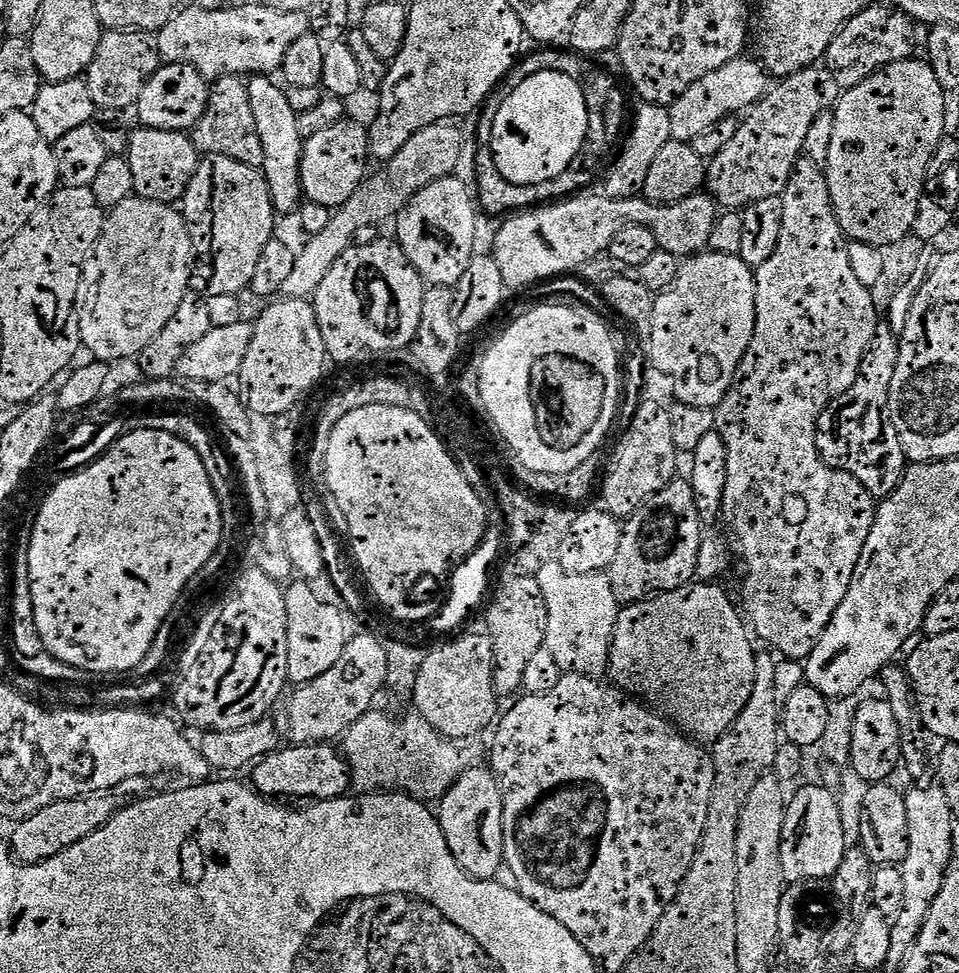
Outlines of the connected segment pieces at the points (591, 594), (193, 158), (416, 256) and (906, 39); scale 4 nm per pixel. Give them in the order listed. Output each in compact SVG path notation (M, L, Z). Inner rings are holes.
M558 562L542 566L538 573L542 594L546 598L548 629L546 647L558 661L561 673L596 676L610 664L612 635L622 604L604 572L573 572Z
M144 114L136 120L132 165L136 171L136 186L141 193L161 198L176 198L183 193L188 180L195 174L202 159L201 145L190 132L170 130L151 116Z
M453 174L442 179L434 178L425 184L423 188L417 189L409 197L400 212L397 213L394 222L396 223L397 232L395 232L395 235L400 244L411 255L420 275L423 276L426 282L441 283L447 288L454 288L454 285L457 287L463 283L470 262L477 251L476 238L478 236L480 208L473 191L471 194L469 186L458 177L459 175Z
M878 2L874 6L864 8L854 18L850 18L842 26L842 30L830 42L826 57L827 67L836 74L841 89L847 90L858 86L875 72L881 72L894 62L911 60L922 48L922 32L915 19L901 12L899 8L889 7L887 3Z

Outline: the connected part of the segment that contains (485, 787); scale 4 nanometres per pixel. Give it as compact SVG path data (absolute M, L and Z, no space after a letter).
M471 765L452 784L438 810L438 823L456 860L472 877L493 879L506 852L503 791L489 767Z

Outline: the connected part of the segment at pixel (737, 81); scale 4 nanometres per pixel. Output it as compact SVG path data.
M741 58L726 62L722 70L714 70L714 74L706 74L706 78L698 78L694 86L677 96L671 105L672 139L691 141L692 136L700 136L707 128L715 126L719 120L732 116L735 112L743 113L759 102L770 91L769 73L759 59Z

